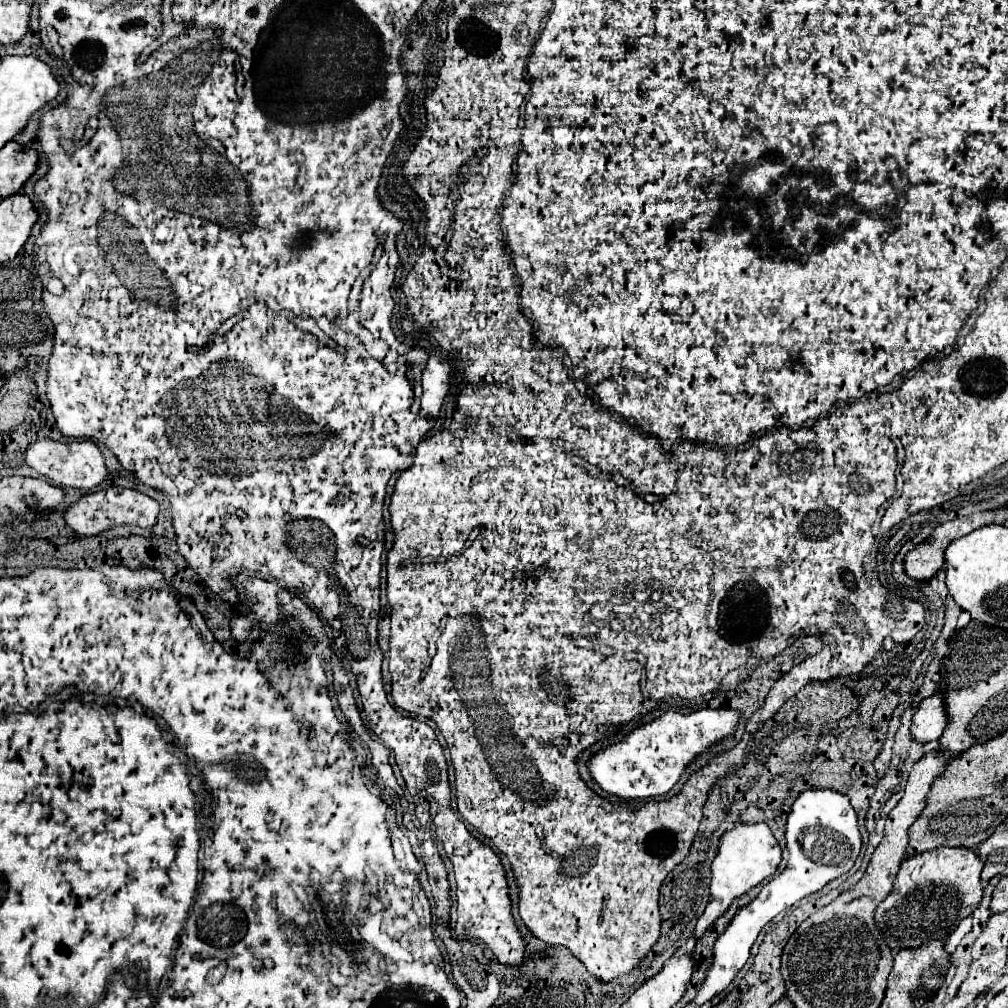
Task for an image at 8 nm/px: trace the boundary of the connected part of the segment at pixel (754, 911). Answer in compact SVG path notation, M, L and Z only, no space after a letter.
M806 790L796 798L788 816L786 842L790 852L786 870L780 876L774 876L774 880L762 888L760 896L736 914L726 932L716 940L714 962L706 980L700 984L700 990L726 990L750 958L750 948L756 942L760 930L772 918L776 918L782 910L790 908L798 900L822 890L828 882L840 878L854 866L862 850L858 814L850 806L846 794L834 790Z

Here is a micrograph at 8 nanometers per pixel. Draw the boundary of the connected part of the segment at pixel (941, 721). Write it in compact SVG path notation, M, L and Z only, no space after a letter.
M934 694L920 702L920 710L912 718L912 736L918 742L932 742L942 736L948 726L948 714L942 694Z

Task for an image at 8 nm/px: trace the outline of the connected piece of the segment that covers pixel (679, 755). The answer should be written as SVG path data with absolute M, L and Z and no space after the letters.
M702 708L692 714L680 714L674 710L664 712L654 722L636 728L620 744L592 756L588 770L602 790L624 800L644 800L668 794L698 756L702 756L716 742L736 734L740 718L742 712L734 708Z

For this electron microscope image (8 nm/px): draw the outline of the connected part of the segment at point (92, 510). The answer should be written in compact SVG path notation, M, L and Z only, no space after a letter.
M108 488L102 492L94 492L88 496L82 496L68 512L66 512L66 524L84 536L100 536L112 526L122 526L122 524L134 524L140 528L152 528L158 518L158 502L148 498L146 494L140 494L130 488Z

